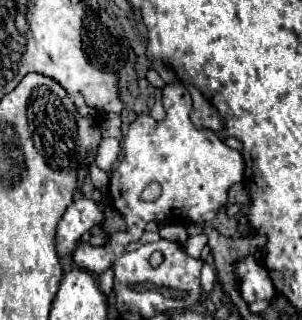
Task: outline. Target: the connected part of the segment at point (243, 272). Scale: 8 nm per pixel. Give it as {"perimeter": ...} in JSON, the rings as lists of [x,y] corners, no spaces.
{"perimeter":[[[251,257],[235,263],[235,271],[241,279],[241,295],[247,303],[273,297],[275,287],[269,273],[261,265],[257,265]]]}

